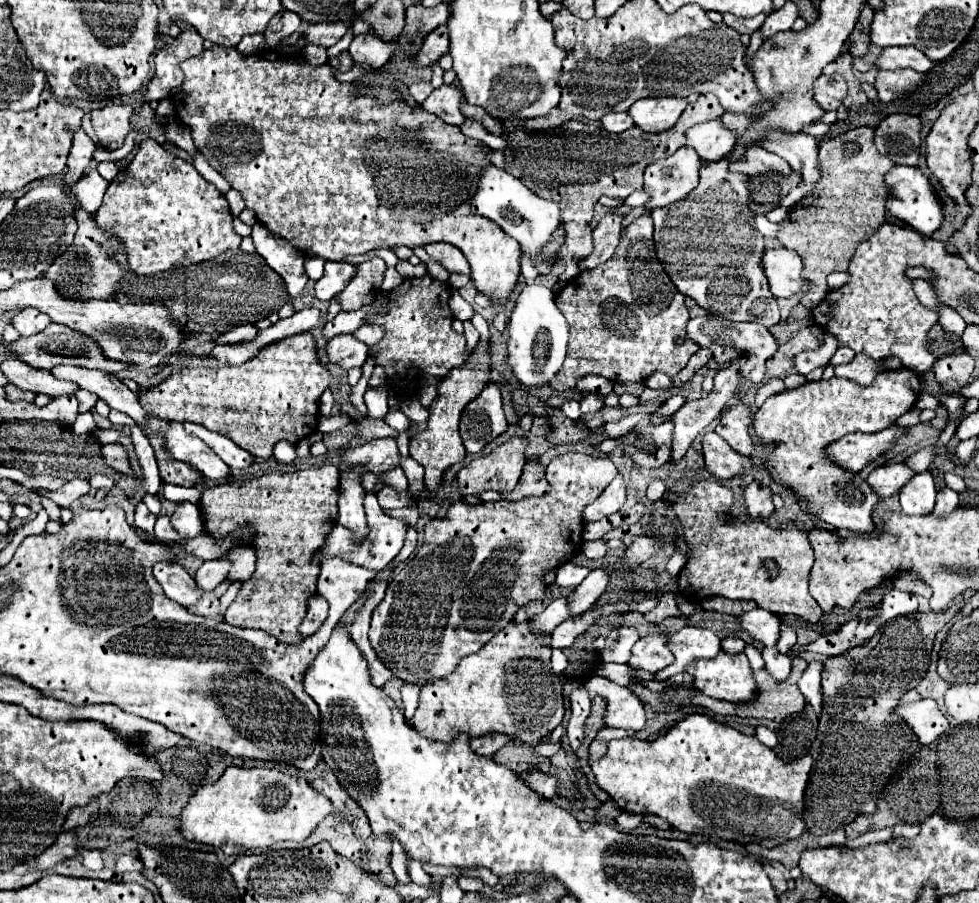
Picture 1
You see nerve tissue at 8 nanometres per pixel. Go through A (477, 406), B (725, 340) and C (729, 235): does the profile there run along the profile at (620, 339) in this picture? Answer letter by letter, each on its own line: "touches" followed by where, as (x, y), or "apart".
A: apart
B: touches (688, 336)
C: touches (659, 259)

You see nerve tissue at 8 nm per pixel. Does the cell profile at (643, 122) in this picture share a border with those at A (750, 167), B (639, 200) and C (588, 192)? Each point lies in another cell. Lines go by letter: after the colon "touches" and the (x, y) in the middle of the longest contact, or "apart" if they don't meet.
A: apart
B: apart
C: touches (662, 130)

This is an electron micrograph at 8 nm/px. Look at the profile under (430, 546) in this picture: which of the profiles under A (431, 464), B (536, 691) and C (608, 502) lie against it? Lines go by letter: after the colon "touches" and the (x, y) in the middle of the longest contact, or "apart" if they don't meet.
A: apart
B: touches (466, 656)
C: touches (596, 498)

